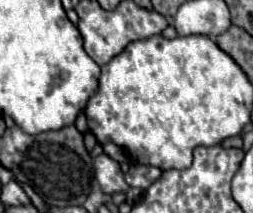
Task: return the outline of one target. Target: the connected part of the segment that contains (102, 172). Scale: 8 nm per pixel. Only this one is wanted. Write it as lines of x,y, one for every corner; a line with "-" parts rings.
100,154
94,160
94,172
96,172
96,180
100,182
102,190
106,194
114,194
114,192
126,192
128,184
124,180
124,172
120,170
118,162
112,160
108,154

